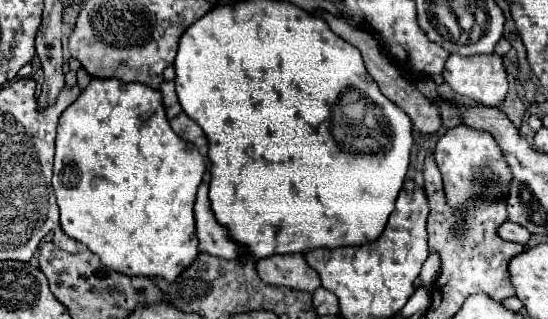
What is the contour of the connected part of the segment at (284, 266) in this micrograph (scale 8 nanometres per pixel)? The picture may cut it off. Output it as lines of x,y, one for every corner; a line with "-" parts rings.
274,254
258,260
256,268
260,278
274,286
306,292
314,292
320,286
318,274
306,264
302,254

